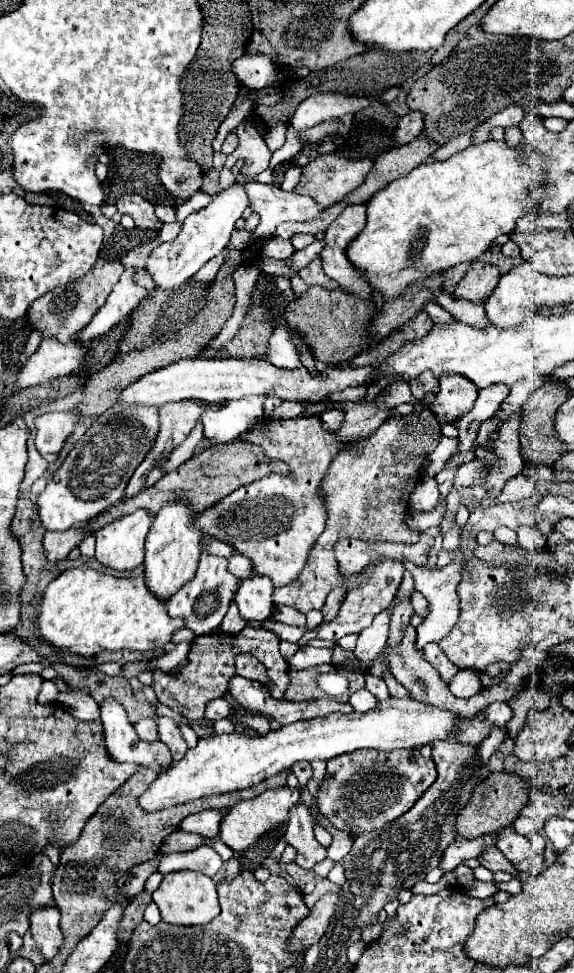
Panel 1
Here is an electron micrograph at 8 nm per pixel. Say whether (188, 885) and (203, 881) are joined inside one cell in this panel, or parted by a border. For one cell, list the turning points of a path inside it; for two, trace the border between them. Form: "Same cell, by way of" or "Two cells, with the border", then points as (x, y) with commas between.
Same cell, by way of (195, 885)

